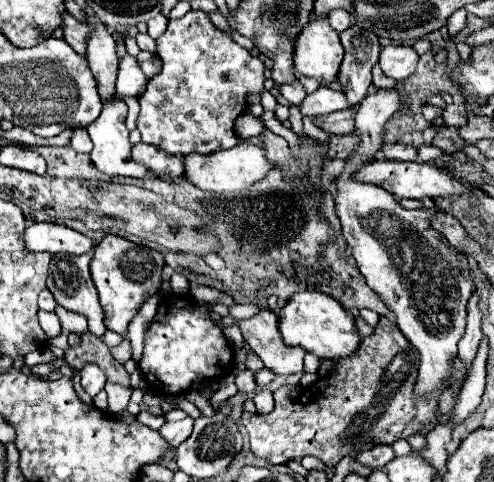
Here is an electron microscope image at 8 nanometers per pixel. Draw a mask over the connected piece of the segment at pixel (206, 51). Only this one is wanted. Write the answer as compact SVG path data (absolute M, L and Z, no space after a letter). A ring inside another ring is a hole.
M191 10L183 18L169 20L165 34L157 38L157 56L163 62L163 70L149 80L147 90L139 96L141 112L137 128L141 130L143 142L183 156L193 152L209 154L215 148L233 148L237 144L233 122L245 110L247 94L263 90L263 62L233 42L227 32L215 28L209 14L201 10Z

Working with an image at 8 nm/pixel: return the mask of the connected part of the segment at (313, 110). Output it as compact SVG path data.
M317 88L313 94L307 94L301 102L301 114L305 116L317 116L317 114L329 114L337 110L349 108L349 102L341 92L335 92L331 88Z

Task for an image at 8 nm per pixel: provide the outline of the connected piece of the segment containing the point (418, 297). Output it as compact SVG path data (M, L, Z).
M395 88L387 90L371 90L369 96L359 104L359 112L355 118L355 132L361 136L359 150L347 160L343 174L337 178L337 196L335 196L335 210L343 226L343 236L349 244L351 256L357 262L359 272L365 276L369 288L381 296L385 306L397 316L397 326L405 338L419 350L421 354L421 368L419 380L415 386L417 394L427 394L433 390L443 388L443 378L451 372L451 358L457 354L457 342L465 334L465 316L467 316L467 300L471 298L475 286L467 266L467 256L449 244L445 236L441 236L433 226L431 218L437 208L421 208L421 210L407 210L403 208L389 192L377 188L373 184L361 184L351 180L353 172L381 148L381 134L385 122L401 108L401 98Z

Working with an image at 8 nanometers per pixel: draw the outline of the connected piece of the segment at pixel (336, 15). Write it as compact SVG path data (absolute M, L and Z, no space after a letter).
M333 10L329 12L329 24L337 32L345 32L351 26L351 14L345 10Z

